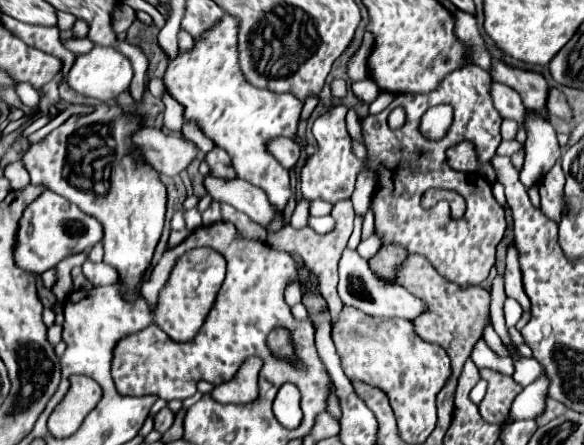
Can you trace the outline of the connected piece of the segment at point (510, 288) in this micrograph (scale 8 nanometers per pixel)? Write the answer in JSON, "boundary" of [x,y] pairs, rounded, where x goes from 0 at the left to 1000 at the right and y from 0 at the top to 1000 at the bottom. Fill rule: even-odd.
{"boundary":[[[882,548],[872,553],[868,566],[868,607],[865,607],[865,656],[872,670],[882,670],[896,697],[906,697],[906,670],[899,661],[896,647],[896,629],[892,629],[892,602],[889,602],[889,580],[885,580],[885,557]]]}

